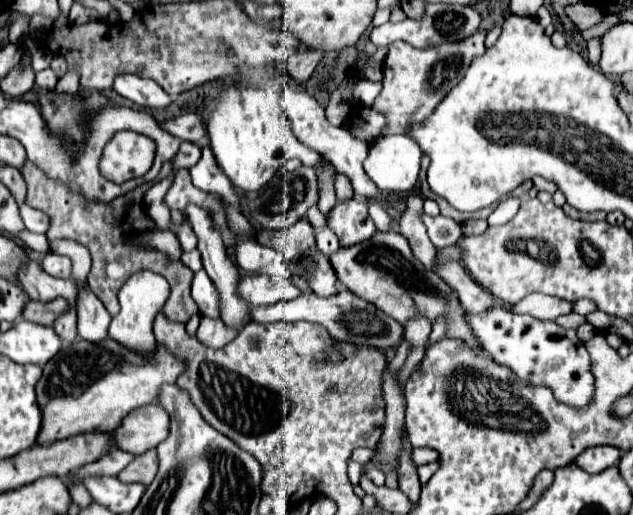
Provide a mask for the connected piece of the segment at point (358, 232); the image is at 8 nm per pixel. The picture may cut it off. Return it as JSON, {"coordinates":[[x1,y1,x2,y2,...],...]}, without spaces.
{"coordinates":[[361,199,337,203,329,217,329,227,339,237,341,247,367,241,375,233,375,225,369,217,367,205]]}

